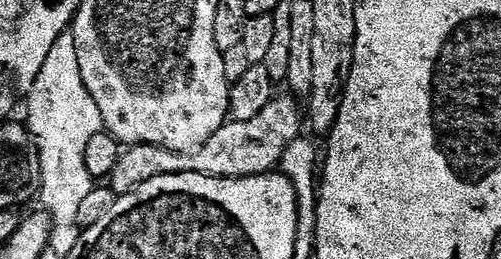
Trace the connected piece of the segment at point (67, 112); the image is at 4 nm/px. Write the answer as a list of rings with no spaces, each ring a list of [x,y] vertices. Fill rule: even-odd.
[[[73,32],[55,36],[52,52],[44,61],[40,76],[27,92],[26,127],[41,161],[41,189],[39,200],[51,220],[57,225],[74,227],[77,224],[81,203],[88,197],[94,180],[84,165],[88,143],[105,128],[102,114],[95,99],[88,93],[80,74],[76,41]]]

